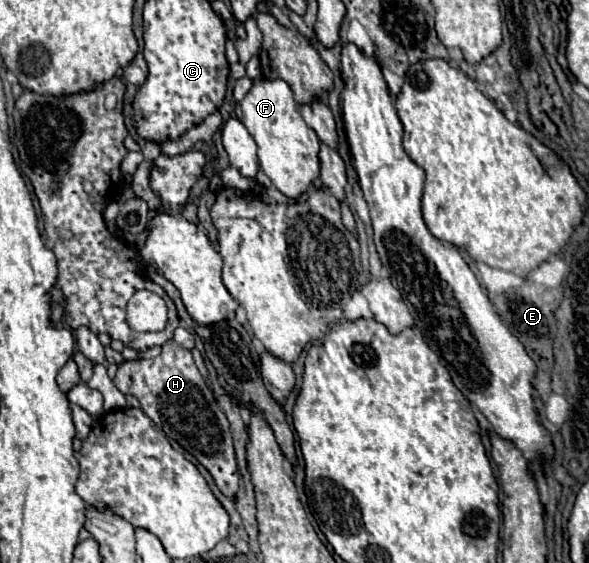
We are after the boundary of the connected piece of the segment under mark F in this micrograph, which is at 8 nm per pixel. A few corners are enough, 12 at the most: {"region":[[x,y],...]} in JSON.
{"region":[[282,79],[240,103],[262,171],[286,197],[320,175],[318,135]]}

